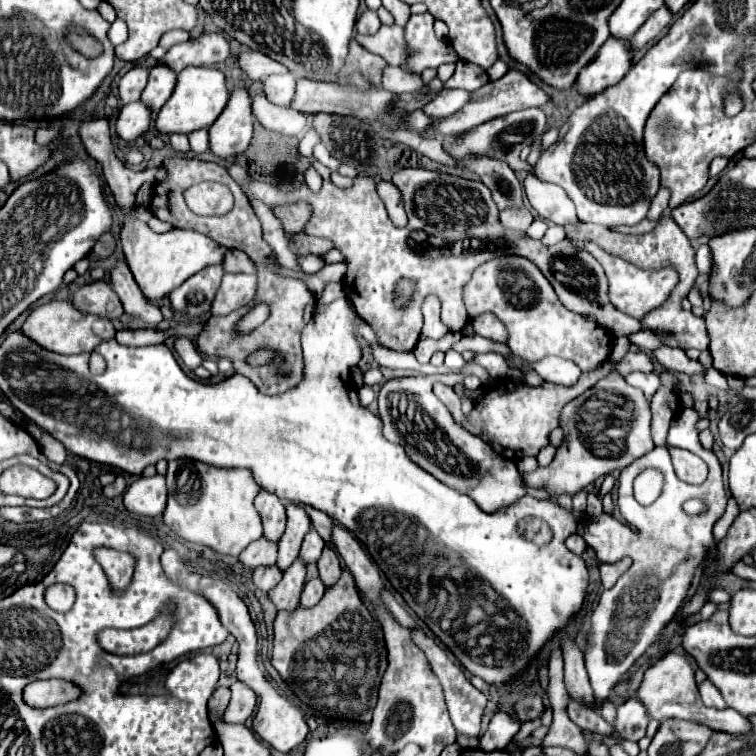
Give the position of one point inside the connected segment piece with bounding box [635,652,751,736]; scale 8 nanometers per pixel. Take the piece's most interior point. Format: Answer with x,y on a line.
668,690

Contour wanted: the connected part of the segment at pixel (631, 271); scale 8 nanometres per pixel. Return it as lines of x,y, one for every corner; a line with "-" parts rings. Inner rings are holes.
587,244
587,250
601,264
604,269
605,276
609,278
609,300
613,306
617,306
617,310
641,320
649,310
661,306
667,298
669,292
675,288
677,280
677,272
673,268
663,268
663,270
641,270
637,266
619,258
608,254
594,244

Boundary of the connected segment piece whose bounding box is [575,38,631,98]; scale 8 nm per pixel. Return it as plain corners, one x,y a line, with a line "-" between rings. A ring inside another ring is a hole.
609,38
603,48
597,52
595,60
579,72
575,80
575,88
583,98
593,98
605,88
617,84
625,72
631,68
629,42

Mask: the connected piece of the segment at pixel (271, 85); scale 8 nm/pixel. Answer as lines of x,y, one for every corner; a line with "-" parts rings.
273,74
263,82
263,88
271,104
289,106
295,96
295,76
293,74

